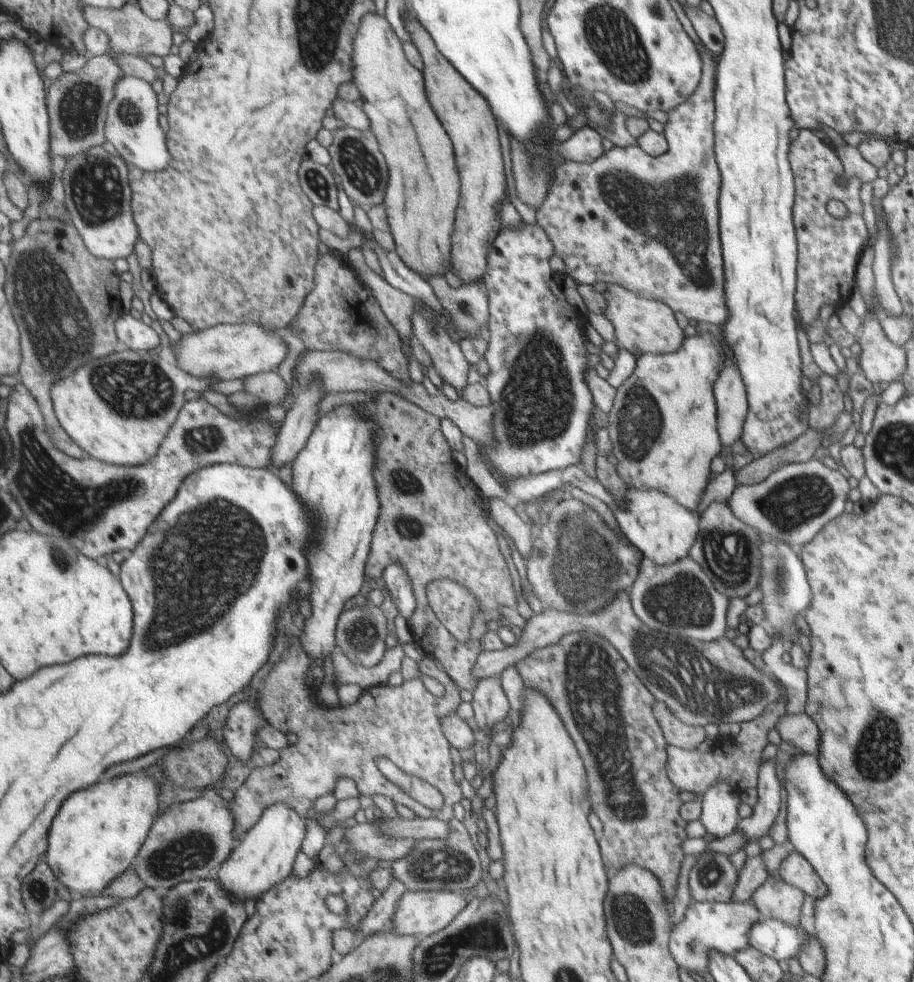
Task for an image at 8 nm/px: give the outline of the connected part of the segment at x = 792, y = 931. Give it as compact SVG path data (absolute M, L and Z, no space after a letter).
M767 919L763 922L757 920L747 931L747 936L749 947L776 961L787 962L789 958L796 958L809 934L800 923L790 927L781 921Z

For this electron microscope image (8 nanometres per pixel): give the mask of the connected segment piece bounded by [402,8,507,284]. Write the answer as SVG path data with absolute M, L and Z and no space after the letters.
M410 8L402 22L421 57L426 97L431 98L430 106L435 106L439 122L447 126L447 134L451 134L451 142L455 142L455 158L459 158L459 174L463 174L463 194L459 194L459 214L455 214L455 270L452 272L457 274L462 284L481 281L489 247L500 228L499 205L507 195L491 106L487 98L476 91L438 50L434 39Z

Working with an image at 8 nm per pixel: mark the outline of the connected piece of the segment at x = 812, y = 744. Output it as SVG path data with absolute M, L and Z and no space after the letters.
M804 712L783 715L777 719L774 727L785 744L817 756L820 734L816 724Z

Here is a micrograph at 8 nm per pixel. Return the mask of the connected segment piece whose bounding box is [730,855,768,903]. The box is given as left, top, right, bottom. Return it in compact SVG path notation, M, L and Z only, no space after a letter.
M760 855L745 859L738 879L734 884L730 900L734 903L749 903L753 891L768 877L760 860Z

